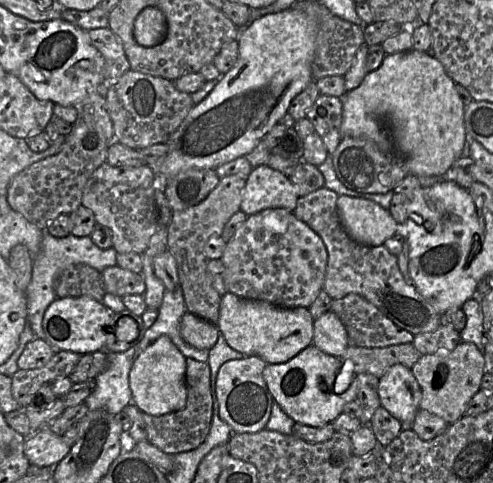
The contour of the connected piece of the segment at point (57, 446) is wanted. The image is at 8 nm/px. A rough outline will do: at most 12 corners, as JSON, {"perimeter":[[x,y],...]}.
{"perimeter":[[50,429],[28,436],[24,454],[38,467],[56,466],[69,453]]}

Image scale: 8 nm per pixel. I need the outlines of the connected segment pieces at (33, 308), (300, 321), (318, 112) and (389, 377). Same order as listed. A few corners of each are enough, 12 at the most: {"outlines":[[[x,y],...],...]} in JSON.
{"outlines":[[[44,231],[26,289],[27,322],[37,339],[58,276],[71,265],[98,272],[117,264],[114,248],[90,236]],[[222,296],[217,327],[267,364],[313,344],[307,308]],[[320,95],[306,114],[329,155],[341,141],[342,99]],[[411,369],[379,378],[381,407],[411,429],[422,398]]]}

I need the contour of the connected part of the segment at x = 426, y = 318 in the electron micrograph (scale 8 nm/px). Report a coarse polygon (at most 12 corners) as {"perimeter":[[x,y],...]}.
{"perimeter":[[336,192],[299,197],[295,217],[326,246],[324,291],[358,294],[414,336],[440,314],[384,245],[347,234]]}

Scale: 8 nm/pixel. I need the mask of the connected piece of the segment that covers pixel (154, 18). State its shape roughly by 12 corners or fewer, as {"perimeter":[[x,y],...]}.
{"perimeter":[[147,7],[134,22],[134,38],[144,47],[163,42],[167,21]]}

